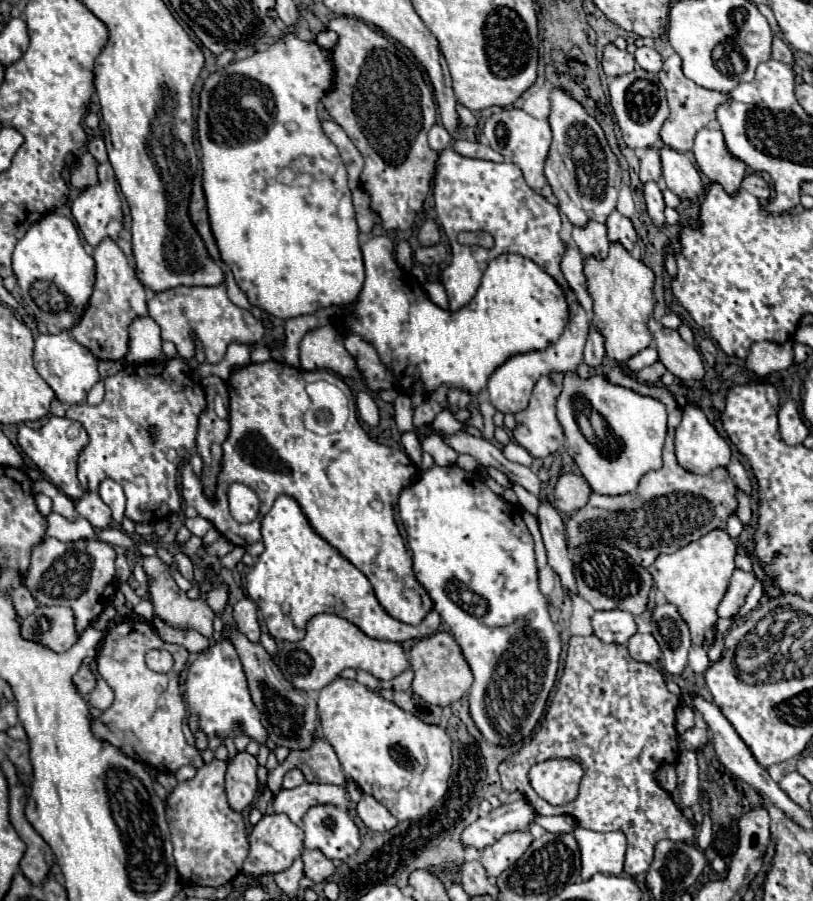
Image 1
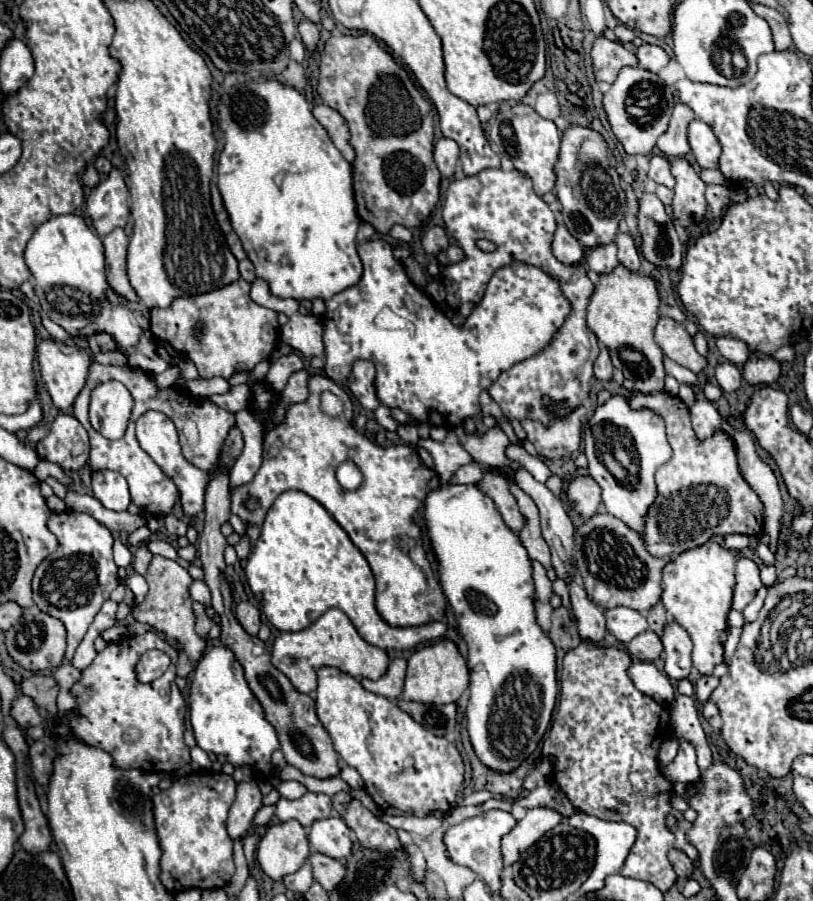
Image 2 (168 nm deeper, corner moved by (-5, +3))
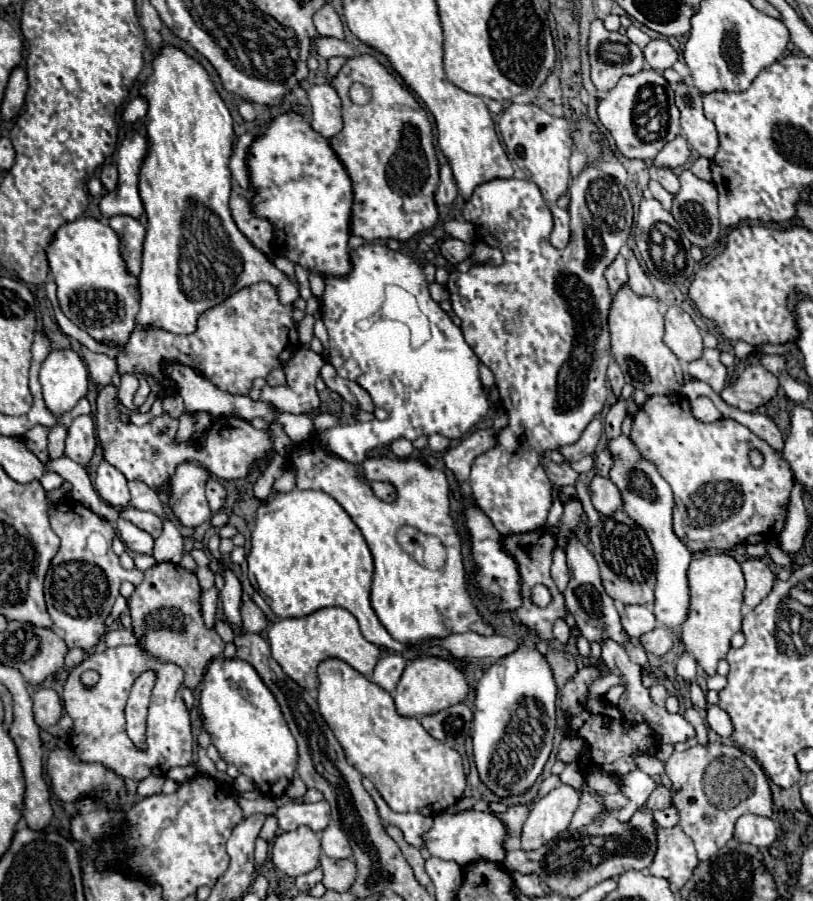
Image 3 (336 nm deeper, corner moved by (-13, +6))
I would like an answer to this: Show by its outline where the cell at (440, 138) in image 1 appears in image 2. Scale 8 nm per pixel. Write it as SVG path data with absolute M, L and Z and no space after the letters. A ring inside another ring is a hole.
M441 135L435 141L435 163L437 163L443 177L449 179L455 175L457 159L459 159L459 145L453 139Z

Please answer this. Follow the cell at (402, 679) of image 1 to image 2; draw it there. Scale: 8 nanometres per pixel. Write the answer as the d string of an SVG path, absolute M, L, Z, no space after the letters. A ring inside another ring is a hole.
M395 657L389 665L389 673L383 675L377 681L371 681L367 677L359 677L361 685L377 695L383 695L387 699L397 699L403 693L403 683L405 683L405 669L407 669L407 661L403 657Z

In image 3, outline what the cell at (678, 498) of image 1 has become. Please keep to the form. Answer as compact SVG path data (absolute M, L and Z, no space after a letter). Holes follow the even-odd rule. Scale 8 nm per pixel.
M683 394L651 396L639 408L637 416L633 416L631 440L643 456L649 456L649 460L657 466L657 472L671 486L675 496L673 528L679 540L683 540L693 552L705 552L709 548L733 550L737 544L757 544L779 538L777 534L783 530L787 518L793 474L783 454L773 450L743 424L729 418L721 418L713 424L703 424L691 414L689 400ZM751 448L759 448L763 452L765 464L761 468L753 468L749 464Z

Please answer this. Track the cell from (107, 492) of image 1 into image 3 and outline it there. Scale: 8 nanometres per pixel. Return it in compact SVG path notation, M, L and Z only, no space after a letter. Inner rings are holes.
M105 460L99 464L97 472L95 472L95 482L93 482L95 490L99 492L99 496L111 504L111 506L129 506L131 494L127 488L127 480L125 476L113 468L111 464L107 464Z

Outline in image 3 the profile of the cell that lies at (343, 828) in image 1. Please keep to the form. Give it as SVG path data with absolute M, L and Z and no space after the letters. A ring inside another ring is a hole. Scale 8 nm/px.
M329 824L323 832L321 832L321 846L323 846L323 852L331 858L351 858L353 852L351 852L351 846L349 846L349 840L347 836L339 830L337 824Z

